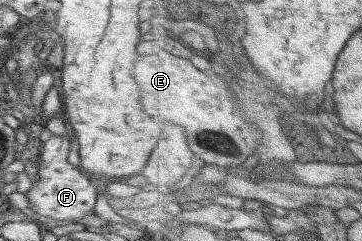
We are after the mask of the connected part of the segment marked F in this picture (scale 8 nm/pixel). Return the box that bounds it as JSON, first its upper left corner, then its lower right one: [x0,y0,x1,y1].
[24,135,97,223]

